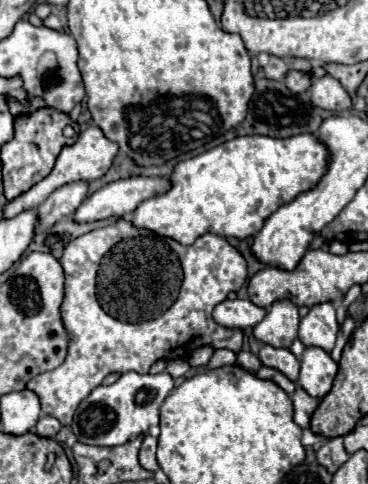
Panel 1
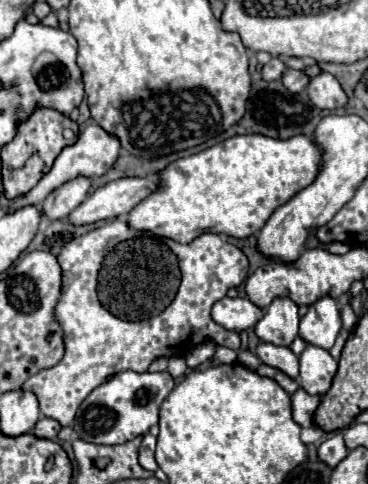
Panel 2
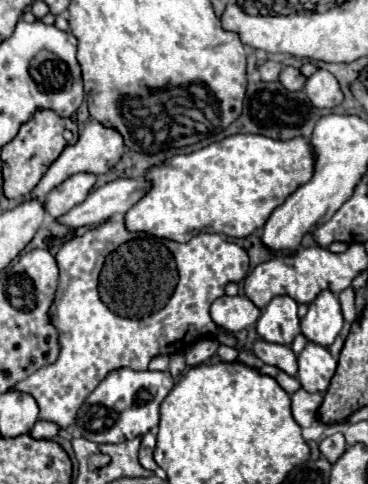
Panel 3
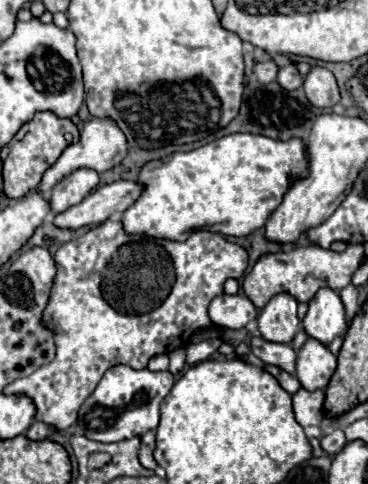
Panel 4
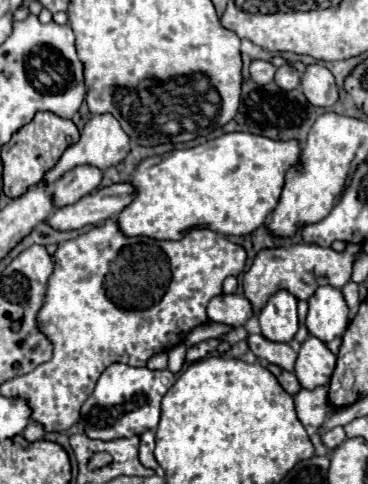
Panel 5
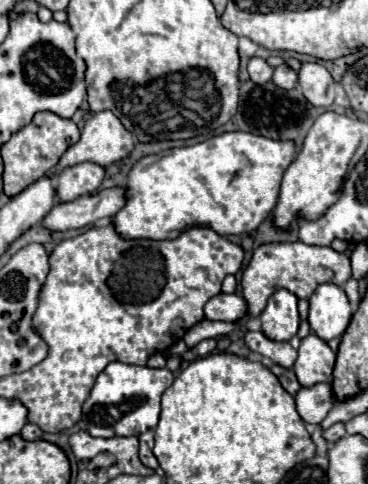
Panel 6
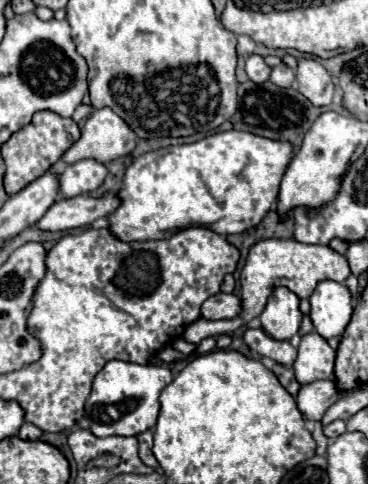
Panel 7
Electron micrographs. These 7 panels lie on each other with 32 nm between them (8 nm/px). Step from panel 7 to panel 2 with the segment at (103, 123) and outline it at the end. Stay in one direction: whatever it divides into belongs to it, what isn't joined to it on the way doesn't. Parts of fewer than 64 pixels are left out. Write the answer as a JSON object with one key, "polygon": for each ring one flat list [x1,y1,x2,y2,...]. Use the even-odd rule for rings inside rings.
{"polygon":[[88,124,88,126,84,128,84,132,78,136,78,140,76,140,72,146,66,146,66,148,60,152,60,156,56,158,52,170,50,170,28,194,16,198,16,200,12,202,12,206,8,208,8,212,12,214,12,212,16,212,16,210,20,210,20,208,24,208,24,206,36,206,36,204,40,204,52,190,56,190,58,186,66,184,66,182,70,182,70,180,74,180,74,178,78,178,78,176,98,178,98,176,106,174,108,168,116,162,118,152,120,152,120,142,118,142,116,138,110,138,98,124]]}

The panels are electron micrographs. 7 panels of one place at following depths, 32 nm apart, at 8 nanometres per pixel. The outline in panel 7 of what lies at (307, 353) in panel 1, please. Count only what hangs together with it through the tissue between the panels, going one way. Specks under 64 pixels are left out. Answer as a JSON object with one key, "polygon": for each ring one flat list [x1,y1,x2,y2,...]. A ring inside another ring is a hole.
{"polygon":[[316,332,302,336,298,346,298,358,294,362,296,380,300,384,330,380,334,374,334,358,336,352,328,346,322,336,318,336]]}

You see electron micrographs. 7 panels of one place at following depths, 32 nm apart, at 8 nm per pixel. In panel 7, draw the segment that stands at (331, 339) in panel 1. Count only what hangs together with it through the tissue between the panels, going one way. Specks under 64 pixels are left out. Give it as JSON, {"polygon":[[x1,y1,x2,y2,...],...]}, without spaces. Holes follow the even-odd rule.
{"polygon":[[324,280,310,296,310,320,322,338,342,336,352,316,352,298,344,284]]}

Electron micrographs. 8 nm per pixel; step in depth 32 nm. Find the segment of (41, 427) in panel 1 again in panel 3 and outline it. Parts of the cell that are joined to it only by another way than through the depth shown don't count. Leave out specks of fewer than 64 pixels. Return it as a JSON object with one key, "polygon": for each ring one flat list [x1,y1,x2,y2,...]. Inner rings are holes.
{"polygon":[[38,420,36,424,34,424,34,428,32,428,32,432,30,432,30,436,34,436,34,438,54,438,56,434,58,434,58,426,54,424,54,422,48,422,48,420]]}

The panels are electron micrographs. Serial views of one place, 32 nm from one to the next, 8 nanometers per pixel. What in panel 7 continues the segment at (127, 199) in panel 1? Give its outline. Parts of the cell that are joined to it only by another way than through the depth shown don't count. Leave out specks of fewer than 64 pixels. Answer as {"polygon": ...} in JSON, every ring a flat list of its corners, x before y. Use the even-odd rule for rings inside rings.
{"polygon":[[108,192,100,198,92,196,76,196,70,200,58,200,36,224,42,230,50,232,62,232,62,230,72,230,72,228,84,228,90,226,98,218,110,216,122,200,118,198,116,192]]}

